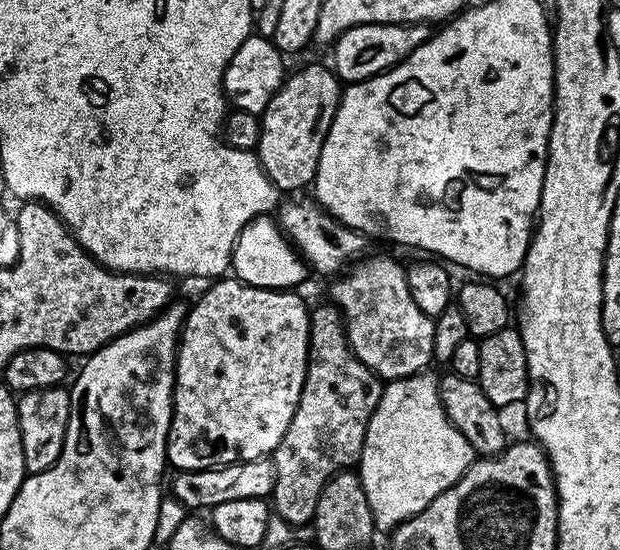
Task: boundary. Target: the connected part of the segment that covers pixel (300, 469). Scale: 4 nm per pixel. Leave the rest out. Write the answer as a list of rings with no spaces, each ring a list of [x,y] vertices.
[[[332,304],[314,305],[309,311],[309,363],[303,392],[299,396],[295,416],[291,416],[291,424],[287,424],[283,440],[279,440],[271,455],[275,468],[271,506],[276,517],[293,526],[312,523],[315,504],[319,504],[319,492],[323,492],[327,480],[331,480],[331,476],[335,476],[340,470],[356,467],[360,463],[367,424],[379,404],[382,389],[382,379],[377,377],[374,370],[367,368],[367,364],[359,360],[359,356],[355,356],[345,334],[345,319],[341,317],[341,311]]]

